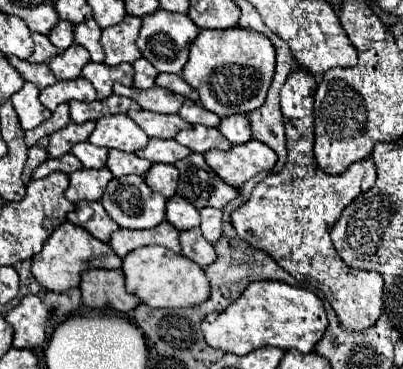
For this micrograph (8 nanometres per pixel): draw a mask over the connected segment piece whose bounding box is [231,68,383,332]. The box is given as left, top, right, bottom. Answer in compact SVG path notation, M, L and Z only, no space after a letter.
M295 68L289 74L281 88L281 112L289 150L287 162L281 172L269 174L255 186L249 200L231 214L231 222L241 240L273 256L277 264L299 282L321 290L345 330L363 332L369 330L383 312L383 278L377 272L345 266L333 250L329 232L341 216L341 210L375 184L375 164L367 158L355 162L339 176L329 176L317 166L313 156L315 88L317 82L305 68Z

